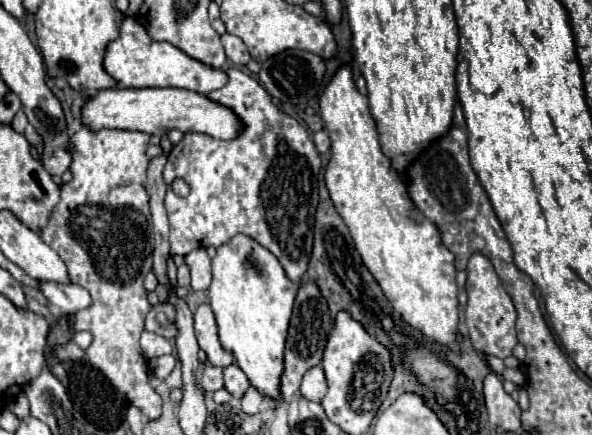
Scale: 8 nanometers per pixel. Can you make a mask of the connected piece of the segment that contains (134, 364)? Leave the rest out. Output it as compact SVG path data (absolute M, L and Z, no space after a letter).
M82 125L80 131L72 135L72 165L70 171L74 179L62 185L60 203L52 209L52 217L48 225L42 229L42 239L60 255L66 263L70 281L82 285L90 291L94 303L86 311L74 315L74 331L90 331L94 335L92 345L86 349L88 361L102 371L108 381L124 393L136 407L140 407L150 419L160 417L162 399L148 385L148 365L140 359L140 335L144 331L144 317L150 311L150 303L146 299L144 277L152 269L152 217L148 207L146 185L146 169L150 159L146 155L150 143L148 133L140 131L124 131L124 129L100 129L92 131Z

